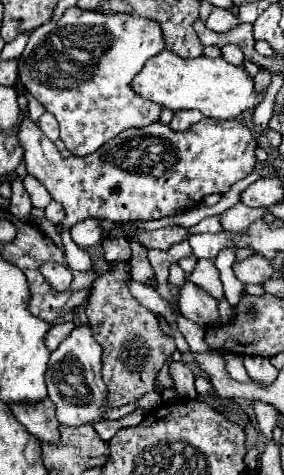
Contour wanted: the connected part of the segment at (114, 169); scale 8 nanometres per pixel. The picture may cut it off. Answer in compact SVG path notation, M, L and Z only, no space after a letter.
M26 119L20 125L20 143L24 147L24 159L26 159L26 169L30 175L34 175L52 195L54 201L58 201L66 217L56 229L58 233L62 229L70 229L78 221L84 221L88 217L102 217L114 223L126 223L126 221L150 221L150 219L160 219L174 215L178 211L186 211L196 207L206 195L210 193L226 193L238 179L246 177L248 173L254 171L256 167L256 139L250 133L250 129L236 119L222 121L222 119L204 119L192 129L186 131L172 131L168 125L162 125L160 121L138 127L138 129L126 129L118 137L110 139L104 147L100 147L96 153L90 153L86 157L70 156L64 158L56 145L40 131L38 123L32 123Z

